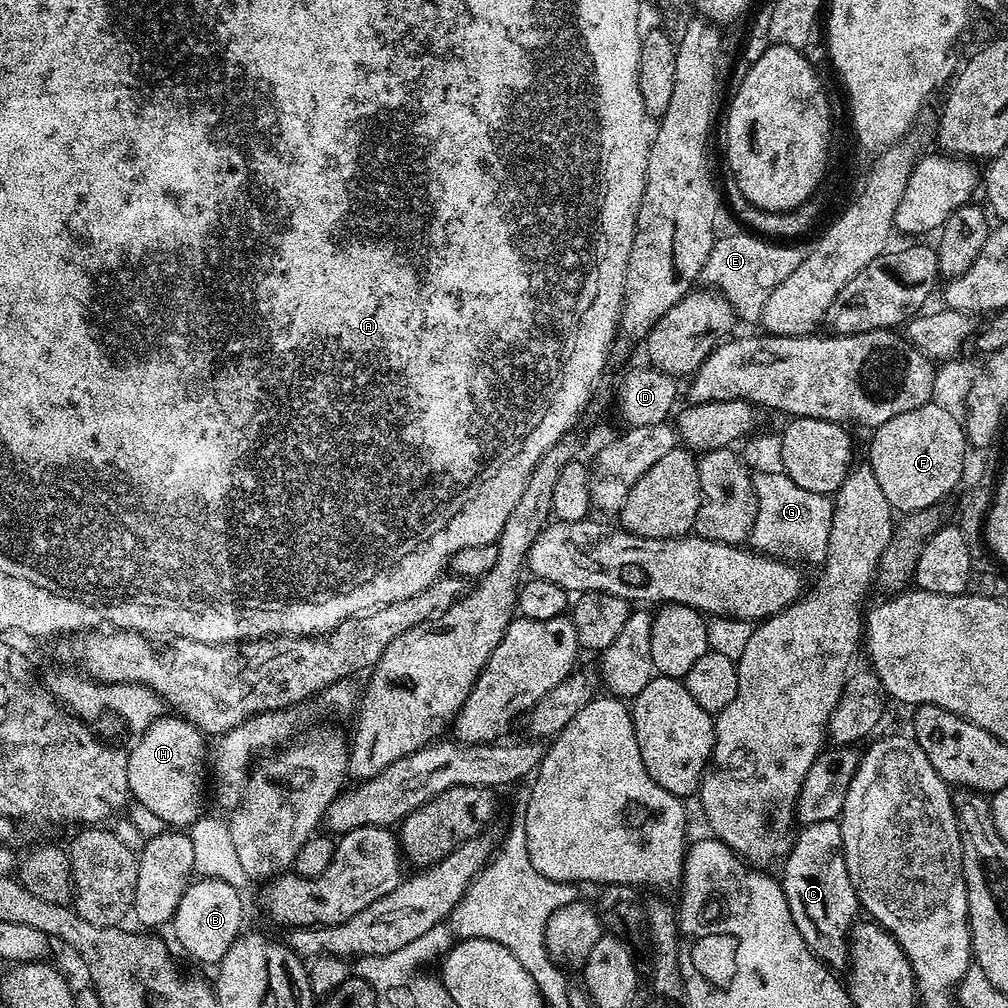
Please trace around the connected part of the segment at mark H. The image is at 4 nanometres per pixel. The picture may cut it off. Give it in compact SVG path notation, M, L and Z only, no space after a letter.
M160 716L129 749L127 784L133 801L146 807L172 828L190 828L205 815L208 795L208 749L205 735L184 717Z

